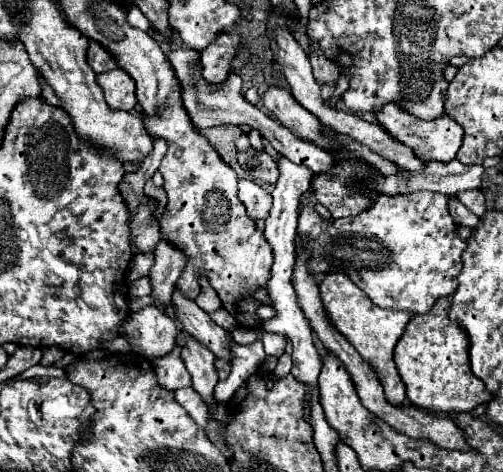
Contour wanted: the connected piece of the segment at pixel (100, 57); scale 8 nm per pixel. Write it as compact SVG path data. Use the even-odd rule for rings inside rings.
M90 40L88 44L88 54L86 54L86 60L90 64L90 68L100 74L100 72L108 72L108 70L114 70L116 68L116 60L94 40Z

